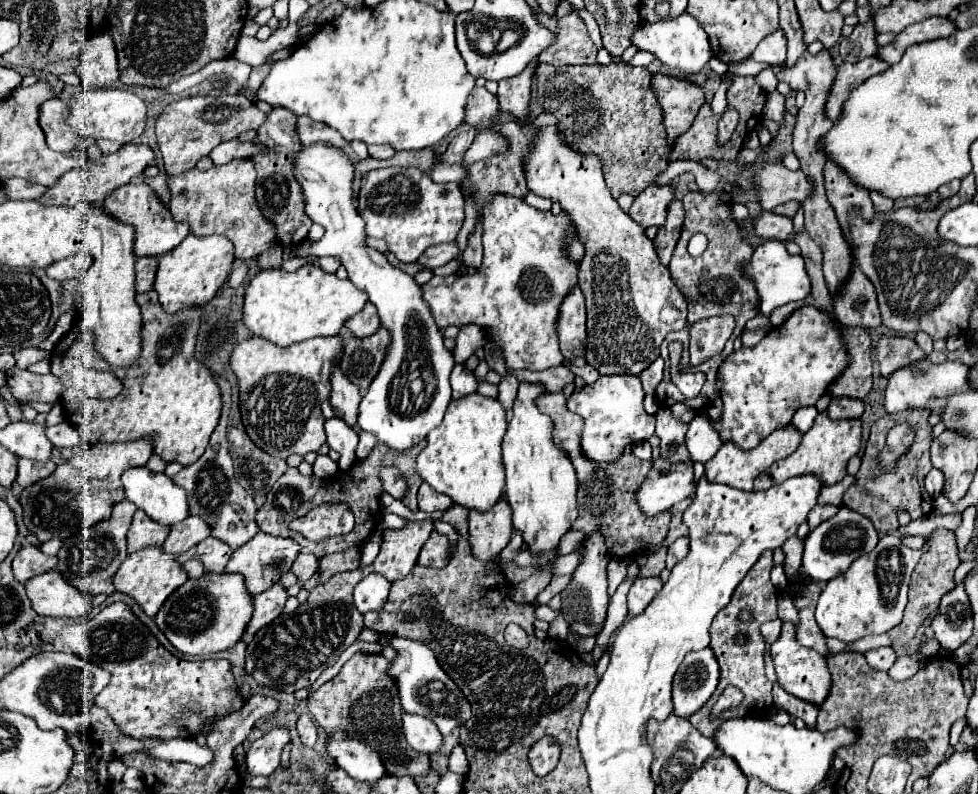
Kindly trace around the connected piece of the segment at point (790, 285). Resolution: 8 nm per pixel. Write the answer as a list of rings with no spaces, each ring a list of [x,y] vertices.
[[[799,209],[799,210],[798,210],[798,211],[797,211],[797,213],[796,213],[796,214],[795,214],[795,216],[794,216],[794,217],[793,217],[793,222],[794,222],[794,236],[790,236],[790,238],[788,238],[788,239],[786,239],[786,240],[785,240],[785,241],[766,241],[766,242],[764,242],[764,244],[762,244],[762,246],[758,246],[758,248],[756,248],[756,250],[754,250],[754,254],[752,254],[752,260],[748,260],[748,262],[746,262],[746,266],[744,266],[744,268],[746,268],[746,274],[748,274],[748,276],[752,276],[752,278],[754,278],[754,284],[756,284],[756,290],[758,290],[758,296],[760,296],[760,300],[762,300],[762,306],[760,306],[760,312],[764,312],[764,314],[770,314],[770,312],[772,312],[772,310],[774,310],[774,308],[778,308],[778,306],[782,306],[782,304],[788,304],[788,302],[796,302],[796,300],[804,300],[804,298],[806,298],[806,296],[808,296],[808,294],[810,294],[810,278],[808,278],[808,276],[806,276],[806,270],[804,270],[804,266],[802,266],[802,262],[804,262],[804,260],[802,260],[802,256],[800,256],[800,254],[796,254],[796,256],[792,256],[792,254],[789,254],[789,253],[788,253],[788,252],[786,252],[786,247],[785,247],[785,243],[786,243],[786,242],[787,242],[787,241],[790,241],[790,240],[793,240],[793,239],[794,239],[794,237],[795,237],[795,235],[796,235],[796,234],[797,234],[797,233],[798,233],[798,232],[800,232],[800,231],[802,231],[802,230],[803,230],[803,229],[804,229],[804,212],[803,212],[803,210],[802,210],[802,209]]]

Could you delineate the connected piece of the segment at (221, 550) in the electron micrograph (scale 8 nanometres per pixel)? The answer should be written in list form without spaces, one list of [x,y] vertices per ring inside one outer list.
[[[208,536],[206,540],[202,540],[202,542],[196,546],[196,552],[200,554],[200,560],[202,560],[204,566],[206,566],[206,572],[214,572],[214,574],[224,572],[228,560],[230,560],[230,556],[232,556],[230,546],[226,546],[222,540],[212,538],[212,536]]]

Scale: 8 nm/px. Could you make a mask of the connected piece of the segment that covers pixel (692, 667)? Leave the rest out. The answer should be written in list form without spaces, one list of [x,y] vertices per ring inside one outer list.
[[[710,648],[688,652],[674,674],[674,714],[680,718],[690,718],[694,712],[698,712],[714,694],[718,678],[718,660]]]

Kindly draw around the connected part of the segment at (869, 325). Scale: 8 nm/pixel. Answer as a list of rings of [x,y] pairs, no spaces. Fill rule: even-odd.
[[[854,268],[846,288],[834,296],[834,310],[838,320],[846,326],[862,326],[874,332],[882,324],[874,286],[858,268]]]

